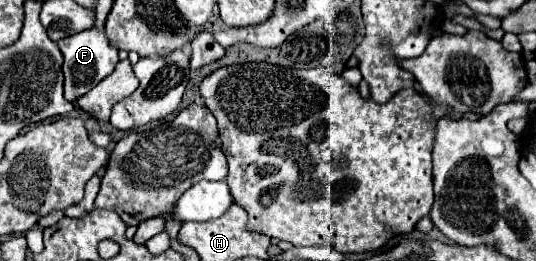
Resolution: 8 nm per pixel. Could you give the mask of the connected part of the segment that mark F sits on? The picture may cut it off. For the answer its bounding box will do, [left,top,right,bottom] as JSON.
[56,28,118,102]

